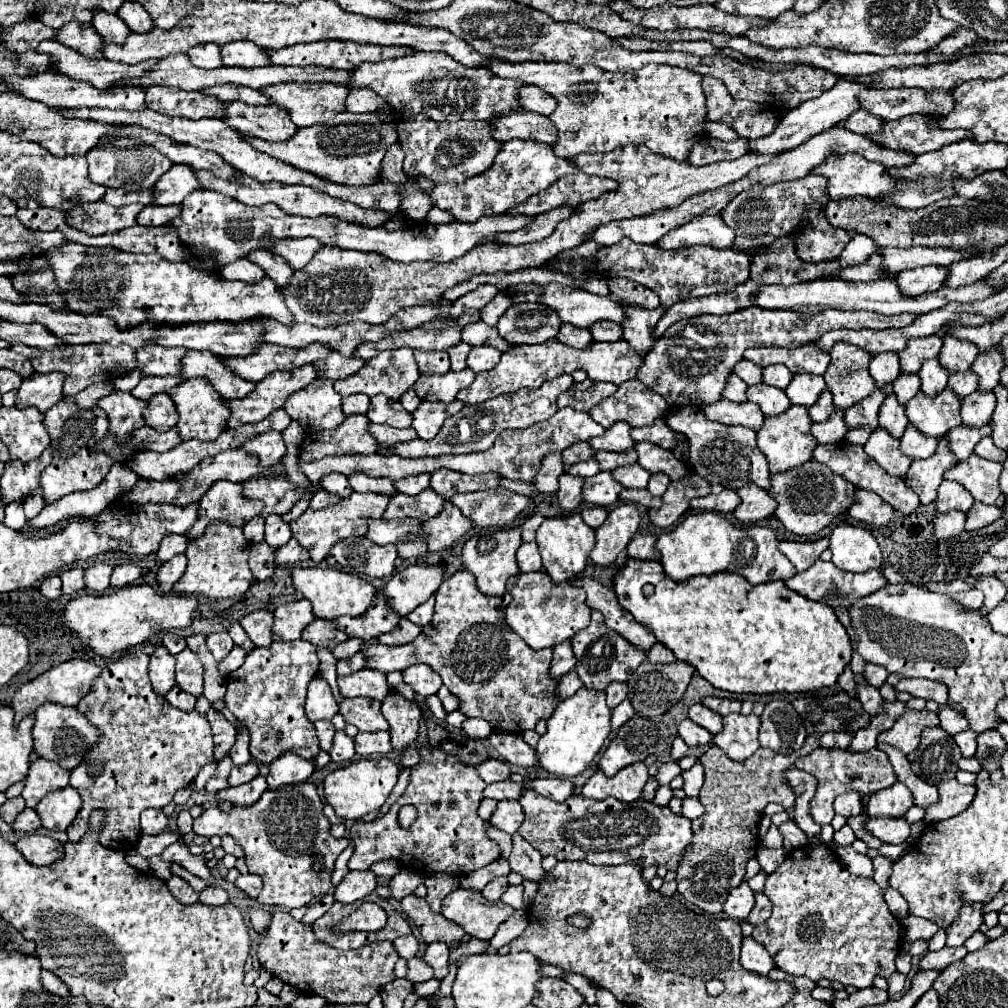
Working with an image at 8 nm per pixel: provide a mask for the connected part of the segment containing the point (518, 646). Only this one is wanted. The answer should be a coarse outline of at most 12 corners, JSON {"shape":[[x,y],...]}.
{"shape":[[470,571],[436,591],[408,645],[368,643],[382,673],[430,665],[466,717],[524,733],[550,719],[552,649],[504,621]]}

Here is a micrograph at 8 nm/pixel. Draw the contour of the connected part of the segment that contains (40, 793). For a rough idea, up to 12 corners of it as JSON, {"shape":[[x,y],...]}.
{"shape":[[46,759],[30,765],[22,797],[34,809],[68,787],[70,771]]}

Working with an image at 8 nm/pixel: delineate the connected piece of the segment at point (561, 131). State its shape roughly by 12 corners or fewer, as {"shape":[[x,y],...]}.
{"shape":[[490,59],[558,101],[564,159],[632,143],[686,161],[702,77]]}

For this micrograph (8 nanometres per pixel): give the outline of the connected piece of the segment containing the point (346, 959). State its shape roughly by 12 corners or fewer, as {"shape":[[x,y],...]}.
{"shape":[[274,913],[258,957],[306,995],[366,1005],[398,953],[338,951]]}

